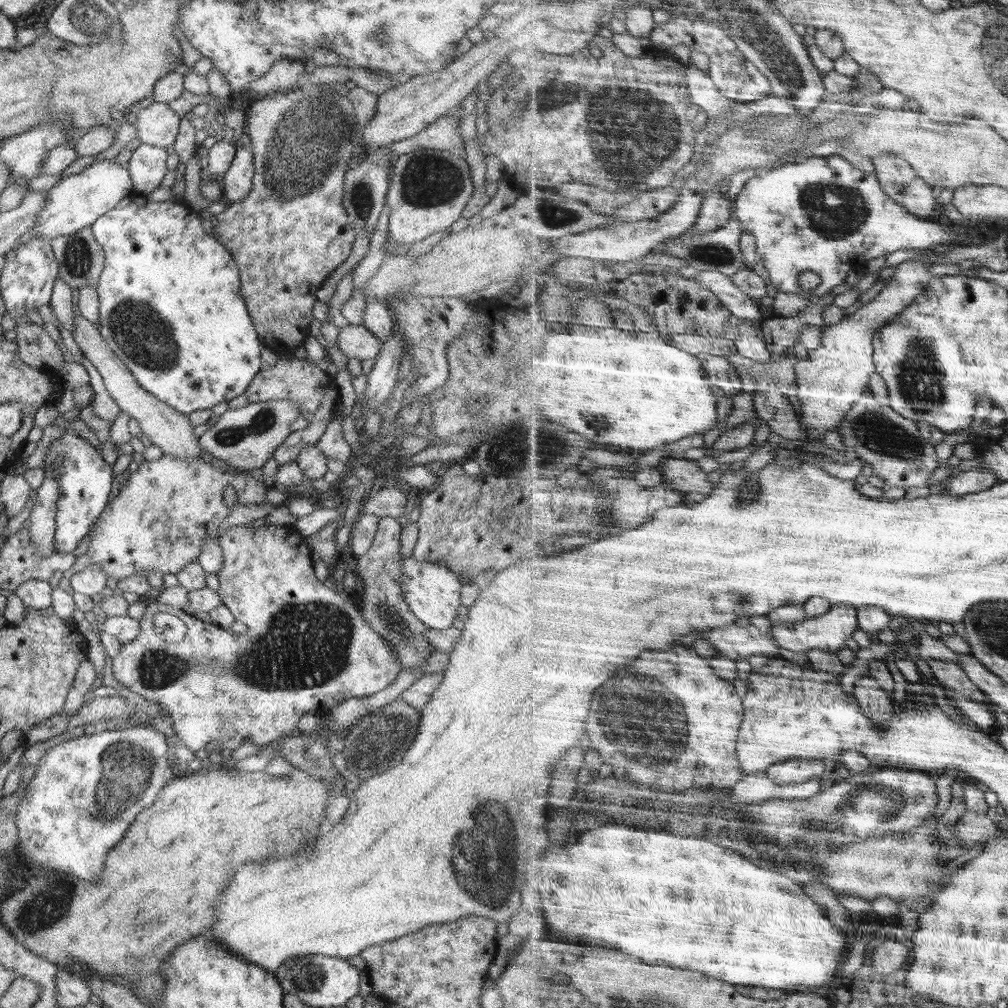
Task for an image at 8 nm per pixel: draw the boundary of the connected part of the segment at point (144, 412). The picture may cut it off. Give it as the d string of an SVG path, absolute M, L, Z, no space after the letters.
M75 314L75 328L72 332L74 341L80 347L82 353L89 358L92 365L102 376L105 388L110 393L110 397L116 401L122 411L129 414L130 418L135 418L140 426L140 430L152 441L152 445L160 447L165 454L170 454L178 459L196 459L200 456L199 438L193 434L193 427L190 424L188 415L178 412L166 402L158 399L146 391L134 377L134 374L120 361L120 358L112 350L108 349L98 328L94 327L88 320L80 314Z

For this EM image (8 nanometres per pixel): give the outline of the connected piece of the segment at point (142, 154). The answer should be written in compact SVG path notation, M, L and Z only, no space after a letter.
M144 143L133 151L127 166L135 194L147 196L160 186L162 178L169 172L168 155L165 148Z

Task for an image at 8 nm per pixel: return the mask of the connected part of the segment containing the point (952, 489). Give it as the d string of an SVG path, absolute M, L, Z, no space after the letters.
M972 468L970 471L960 472L959 475L948 478L947 491L956 496L982 492L1000 483L996 471L992 469Z

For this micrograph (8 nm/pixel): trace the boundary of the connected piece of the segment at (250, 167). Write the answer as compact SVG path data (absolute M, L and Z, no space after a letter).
M237 144L236 156L230 168L219 179L222 185L222 201L242 202L246 194L252 192L252 176L254 176L253 152L250 147Z

